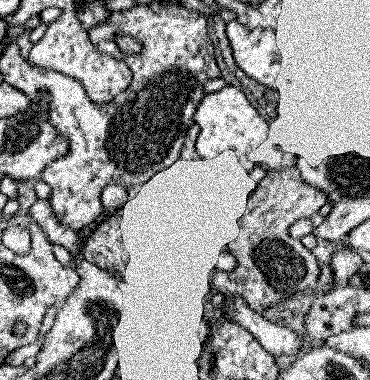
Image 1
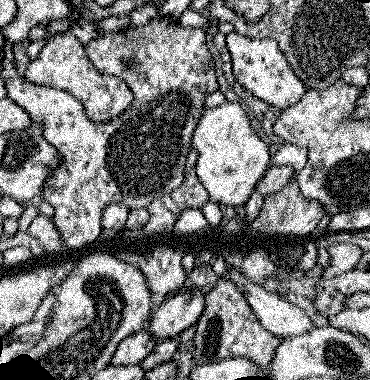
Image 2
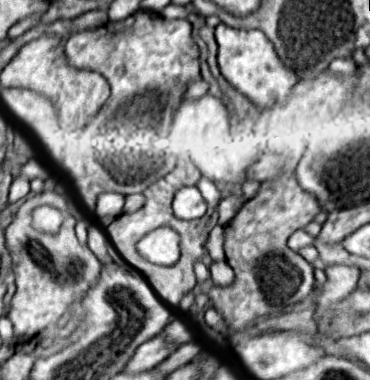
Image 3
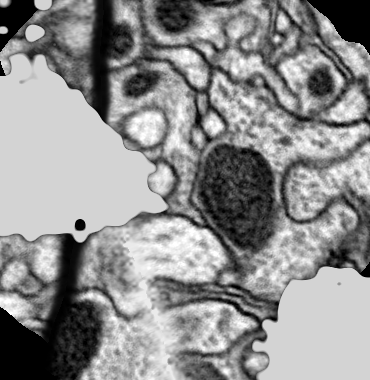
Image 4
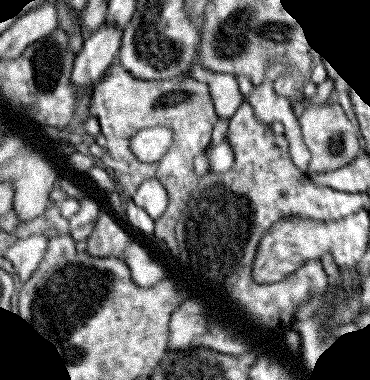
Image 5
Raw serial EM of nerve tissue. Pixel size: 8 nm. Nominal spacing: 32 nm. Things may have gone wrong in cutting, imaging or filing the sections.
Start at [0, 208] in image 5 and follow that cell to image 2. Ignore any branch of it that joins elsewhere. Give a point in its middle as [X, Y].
[329, 294]

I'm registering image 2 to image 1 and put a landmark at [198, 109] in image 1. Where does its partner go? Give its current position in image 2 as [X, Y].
[198, 131]

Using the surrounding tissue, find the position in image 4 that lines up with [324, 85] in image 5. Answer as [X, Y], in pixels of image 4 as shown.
[291, 31]

